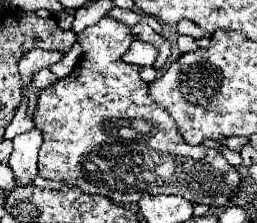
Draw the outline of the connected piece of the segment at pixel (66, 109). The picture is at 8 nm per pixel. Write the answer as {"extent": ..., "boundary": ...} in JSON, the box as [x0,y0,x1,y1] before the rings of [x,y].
{"extent":[34,16,240,206],"boundary":[[[104,16],[98,24],[80,32],[78,42],[82,46],[82,58],[76,62],[72,74],[42,88],[36,100],[34,122],[44,136],[38,154],[38,174],[50,180],[64,180],[86,194],[102,194],[116,204],[138,202],[144,194],[176,194],[192,204],[228,206],[240,188],[240,172],[234,170],[218,150],[204,144],[186,144],[168,112],[154,106],[148,98],[148,84],[140,78],[140,66],[122,62],[124,52],[128,52],[132,44],[130,28]]]}

